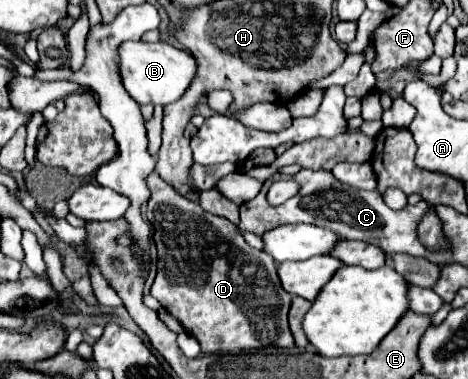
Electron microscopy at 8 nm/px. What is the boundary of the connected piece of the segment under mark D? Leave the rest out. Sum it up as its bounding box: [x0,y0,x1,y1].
[146,171,294,355]

